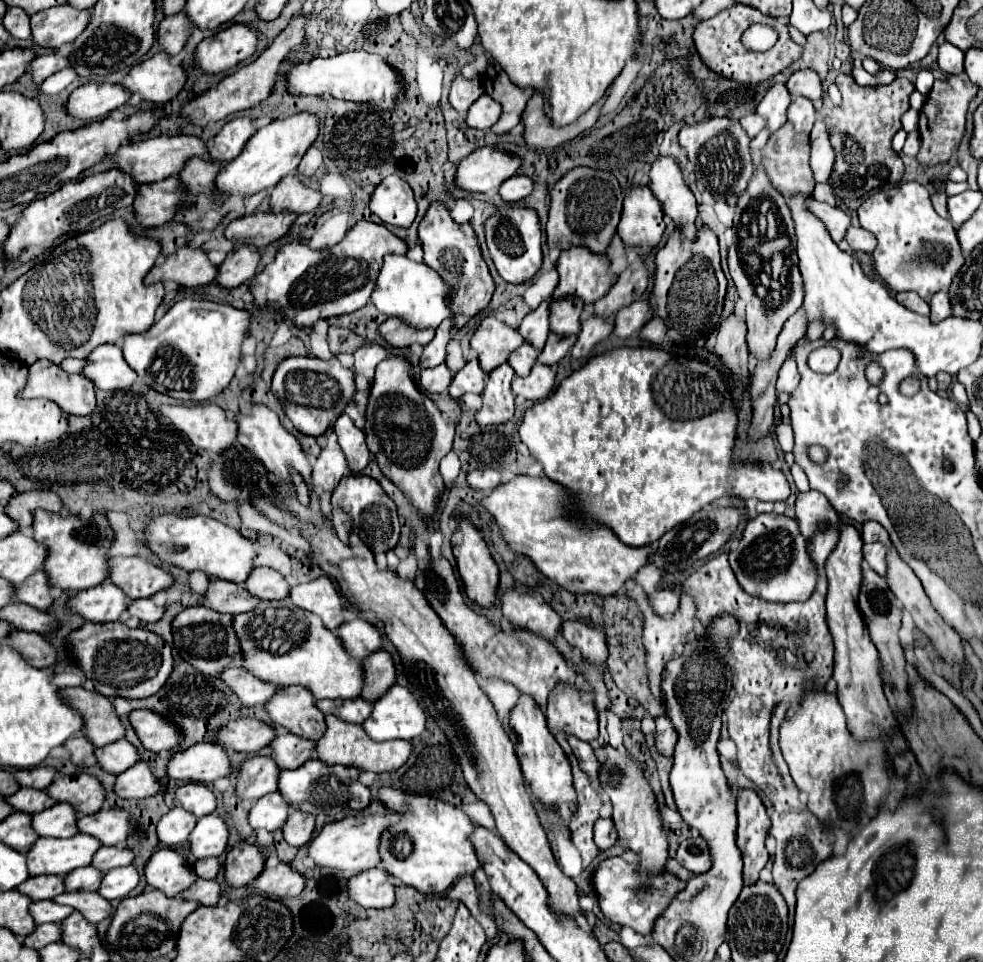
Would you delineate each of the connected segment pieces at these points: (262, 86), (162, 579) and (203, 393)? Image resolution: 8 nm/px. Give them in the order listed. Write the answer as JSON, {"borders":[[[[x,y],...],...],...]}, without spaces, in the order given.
{"borders":[[[[299,11],[299,13],[291,19],[291,23],[287,25],[287,29],[285,29],[253,63],[239,67],[235,73],[223,77],[221,83],[219,83],[215,89],[209,89],[209,91],[205,91],[203,95],[199,95],[197,99],[193,99],[191,103],[187,103],[187,105],[183,107],[183,115],[185,115],[191,123],[197,123],[197,125],[205,127],[207,123],[225,119],[225,117],[231,115],[231,113],[249,109],[249,107],[261,103],[263,99],[267,99],[267,97],[271,95],[271,91],[273,91],[275,81],[277,81],[279,67],[281,67],[281,63],[287,59],[287,53],[293,51],[295,47],[299,47],[299,45],[305,41],[305,23],[307,23],[307,13],[305,13],[305,11]]],[[[113,557],[109,559],[109,569],[109,579],[117,583],[117,587],[129,595],[129,599],[153,597],[157,591],[175,583],[175,577],[169,571],[141,557]]],[[[191,299],[177,301],[159,321],[145,333],[129,333],[123,337],[123,357],[129,367],[159,393],[183,401],[207,401],[219,395],[235,375],[241,359],[241,341],[249,329],[249,313],[231,305]]]]}

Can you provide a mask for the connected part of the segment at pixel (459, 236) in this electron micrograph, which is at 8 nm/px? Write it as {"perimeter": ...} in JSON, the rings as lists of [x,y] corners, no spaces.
{"perimeter":[[[433,201],[421,223],[421,245],[425,251],[425,263],[435,269],[445,279],[445,283],[449,283],[449,287],[453,287],[451,303],[455,311],[455,327],[463,327],[475,313],[487,307],[495,291],[473,227],[469,223],[455,223],[449,215],[449,209],[443,203]]]}

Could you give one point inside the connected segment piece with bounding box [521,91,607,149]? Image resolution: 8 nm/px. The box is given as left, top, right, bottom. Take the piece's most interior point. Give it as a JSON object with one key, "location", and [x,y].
{"location":[539,132]}

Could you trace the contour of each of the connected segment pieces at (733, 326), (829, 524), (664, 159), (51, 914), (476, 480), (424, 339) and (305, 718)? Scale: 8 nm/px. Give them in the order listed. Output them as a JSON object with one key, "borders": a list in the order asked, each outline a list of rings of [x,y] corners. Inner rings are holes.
{"borders":[[[[731,313],[719,325],[719,335],[715,343],[715,353],[721,357],[725,371],[731,371],[739,377],[747,377],[749,369],[749,351],[747,351],[747,325],[737,313]]],[[[807,491],[797,495],[795,503],[797,521],[801,527],[801,533],[809,541],[809,551],[819,567],[819,573],[825,573],[825,559],[829,557],[829,551],[837,545],[837,531],[841,525],[841,519],[833,507],[829,507],[829,501],[825,495],[817,491]]],[[[659,155],[649,173],[649,189],[661,201],[663,213],[673,219],[673,223],[687,235],[695,237],[695,219],[697,219],[697,203],[683,179],[677,159],[669,155]]],[[[33,901],[29,909],[31,909],[35,923],[39,923],[39,925],[41,923],[59,923],[73,913],[73,907],[59,905],[53,901]]],[[[477,469],[467,475],[467,481],[473,489],[483,489],[483,491],[493,491],[493,487],[503,483],[503,475],[497,469]]],[[[391,317],[381,327],[379,333],[393,345],[393,347],[409,347],[413,343],[427,345],[435,337],[435,329],[417,329],[409,325],[405,319]]],[[[291,685],[279,689],[269,703],[265,703],[265,709],[275,725],[285,727],[299,737],[319,741],[327,731],[325,715],[317,707],[315,697],[307,687]]]]}

